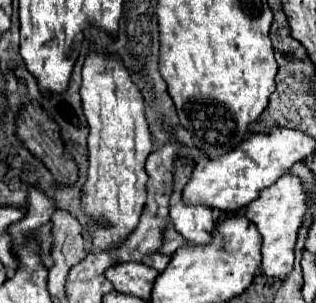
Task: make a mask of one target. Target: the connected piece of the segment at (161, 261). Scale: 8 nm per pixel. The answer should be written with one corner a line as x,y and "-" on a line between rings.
150,254
150,256
144,256
142,262
148,264
148,266
152,266
152,268
156,268
158,272
162,272
162,270
168,266
170,256
164,256
164,254

